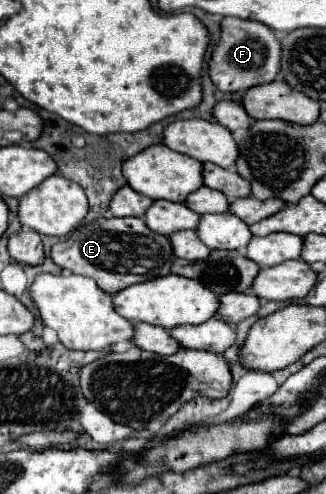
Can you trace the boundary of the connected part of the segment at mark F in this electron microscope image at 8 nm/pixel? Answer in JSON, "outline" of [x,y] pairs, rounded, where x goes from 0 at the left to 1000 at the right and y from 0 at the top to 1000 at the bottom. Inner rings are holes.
{"outline":[[[684,36],[678,45],[678,77],[653,97],[647,121],[635,130],[635,146],[647,166],[696,190],[752,186],[758,178],[837,166],[856,146],[862,89],[844,77],[837,61],[770,40],[739,36]]]}

